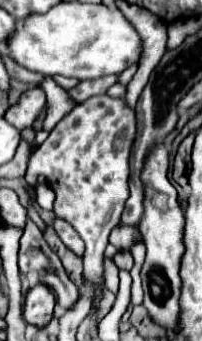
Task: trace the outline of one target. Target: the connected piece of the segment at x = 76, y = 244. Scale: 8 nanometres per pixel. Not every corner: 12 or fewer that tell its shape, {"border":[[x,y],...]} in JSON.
{"border":[[54,220],[60,240],[78,256],[84,244],[64,220]]}

